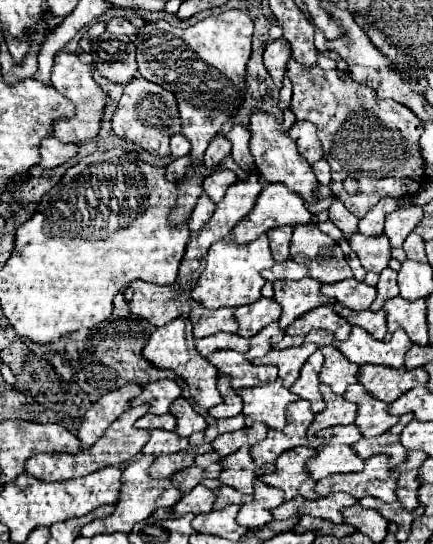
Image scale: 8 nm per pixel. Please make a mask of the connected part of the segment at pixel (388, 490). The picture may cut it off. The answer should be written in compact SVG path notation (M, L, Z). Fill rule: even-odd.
M373 455L367 459L365 469L361 473L345 473L345 475L329 475L317 481L317 493L329 495L335 491L343 491L353 495L355 499L361 497L377 497L385 503L397 501L397 471L389 469L387 455Z

